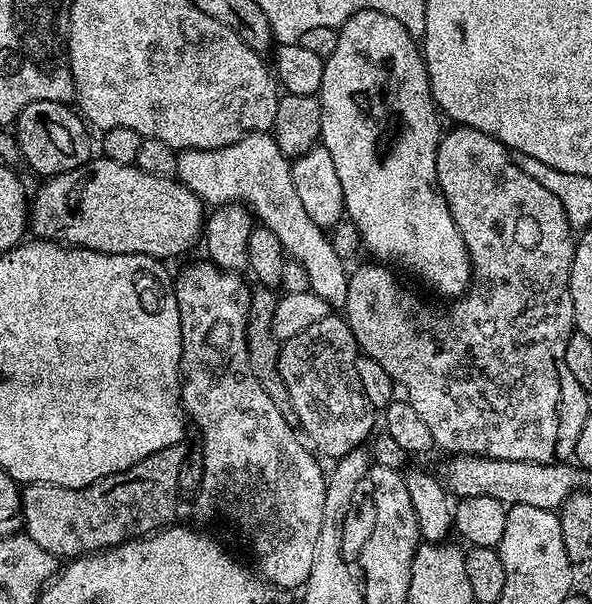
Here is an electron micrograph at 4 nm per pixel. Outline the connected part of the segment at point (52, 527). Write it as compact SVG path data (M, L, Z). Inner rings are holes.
M178 445L159 449L159 453L151 453L143 461L131 465L125 471L103 477L86 487L67 489L59 485L46 483L30 483L20 488L21 493L21 522L24 534L39 545L47 553L58 557L80 557L91 555L94 551L107 551L110 547L131 539L144 537L158 529L170 526L173 510L179 500L179 473L185 460L186 448Z

